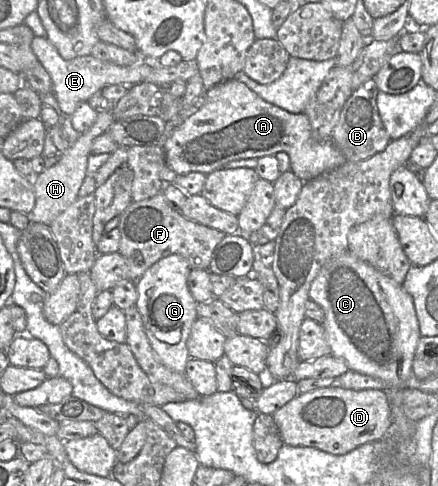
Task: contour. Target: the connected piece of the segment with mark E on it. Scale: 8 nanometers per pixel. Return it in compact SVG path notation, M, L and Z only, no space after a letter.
M35 36L32 39L31 48L38 61L50 75L52 92L61 111L66 116L71 116L81 102L88 101L94 93L105 86L114 84L134 85L145 82L153 68L153 63L146 64L143 62L138 62L130 66L120 66L101 61L92 55L65 60L46 37Z

